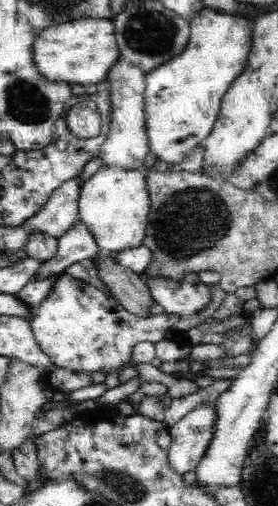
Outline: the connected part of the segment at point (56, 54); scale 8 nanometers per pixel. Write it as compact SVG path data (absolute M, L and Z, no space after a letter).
M83 18L63 24L53 24L38 30L33 42L33 61L37 70L50 82L67 82L69 85L104 84L109 70L120 60L121 54L113 20L95 20Z

